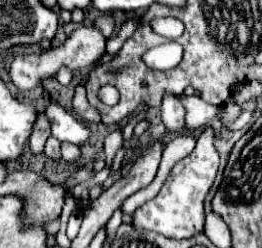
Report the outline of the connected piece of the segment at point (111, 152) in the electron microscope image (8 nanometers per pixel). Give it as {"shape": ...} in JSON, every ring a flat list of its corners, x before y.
{"shape":[[118,128,111,132,104,140,104,152,106,156,106,164,112,164,113,159,123,144,122,129]]}

